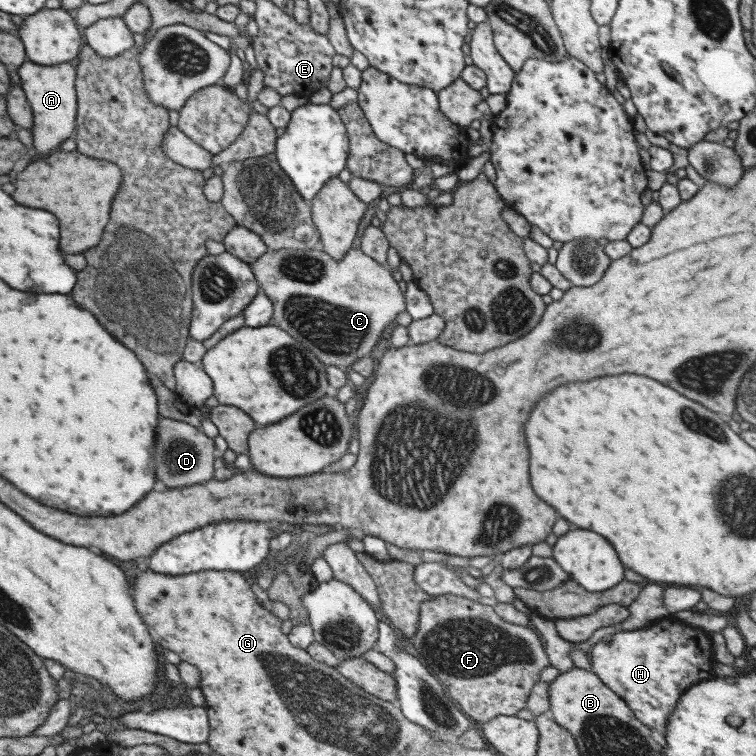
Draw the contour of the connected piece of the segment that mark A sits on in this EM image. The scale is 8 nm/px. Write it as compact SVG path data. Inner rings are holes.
M75 60L61 64L43 66L27 61L17 67L17 74L26 99L31 107L33 126L30 131L33 135L35 154L43 156L57 148L66 138L74 134L76 119L76 89L75 89Z

